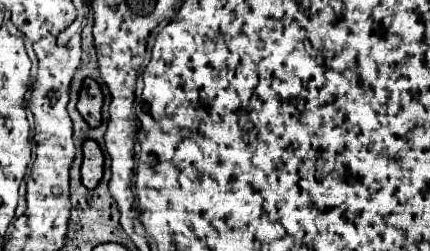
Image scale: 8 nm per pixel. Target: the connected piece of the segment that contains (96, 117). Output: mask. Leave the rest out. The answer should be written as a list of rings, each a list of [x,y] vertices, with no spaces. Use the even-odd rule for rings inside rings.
[[[84,79],[76,107],[90,127],[98,127],[102,121],[102,115],[100,115],[102,101],[104,101],[104,97],[102,97],[100,85],[94,79]]]

